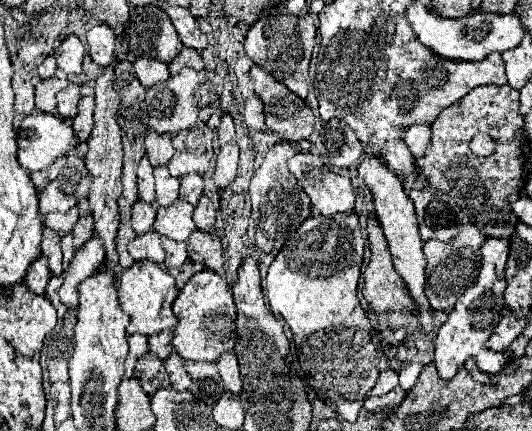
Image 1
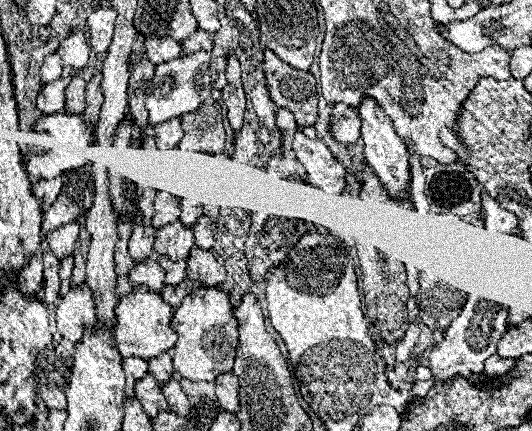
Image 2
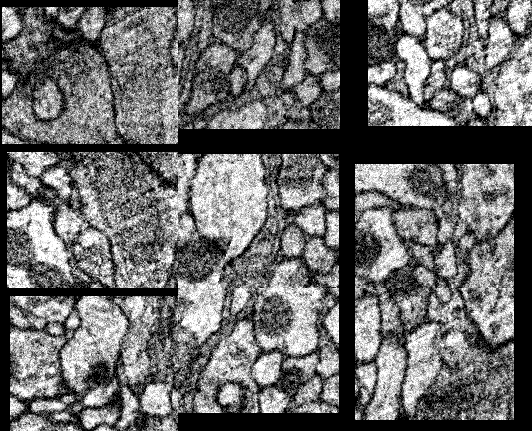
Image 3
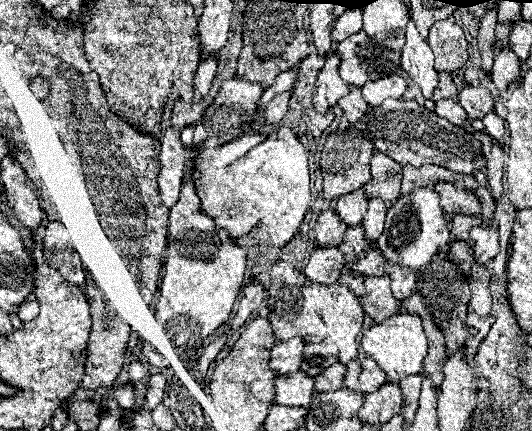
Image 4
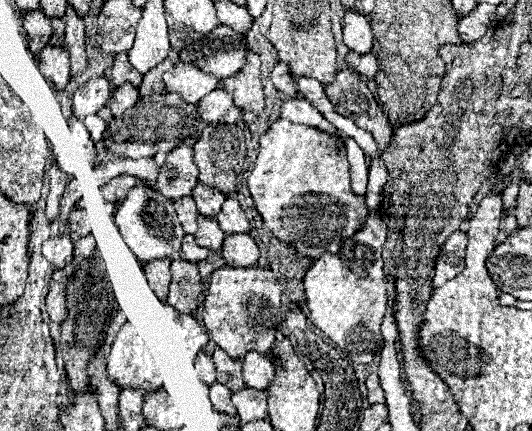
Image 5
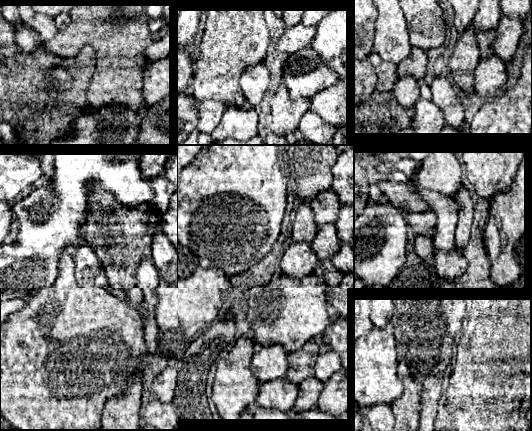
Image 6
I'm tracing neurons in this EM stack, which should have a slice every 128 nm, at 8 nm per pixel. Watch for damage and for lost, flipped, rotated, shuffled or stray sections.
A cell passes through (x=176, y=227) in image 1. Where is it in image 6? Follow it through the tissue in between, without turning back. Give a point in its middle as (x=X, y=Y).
(x=325, y=244)

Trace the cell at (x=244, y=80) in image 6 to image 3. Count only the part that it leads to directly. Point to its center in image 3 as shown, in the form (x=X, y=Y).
(x=238, y=81)

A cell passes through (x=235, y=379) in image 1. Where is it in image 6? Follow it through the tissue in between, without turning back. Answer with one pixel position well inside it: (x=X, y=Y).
(x=270, y=363)

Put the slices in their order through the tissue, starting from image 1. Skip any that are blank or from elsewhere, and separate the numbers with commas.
1, 2, 3, 4, 5, 6

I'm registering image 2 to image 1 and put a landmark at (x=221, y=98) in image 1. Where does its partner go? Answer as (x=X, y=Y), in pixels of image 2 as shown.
(x=227, y=73)

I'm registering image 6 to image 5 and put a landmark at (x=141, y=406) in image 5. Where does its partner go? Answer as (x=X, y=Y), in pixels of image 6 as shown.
(x=371, y=409)

